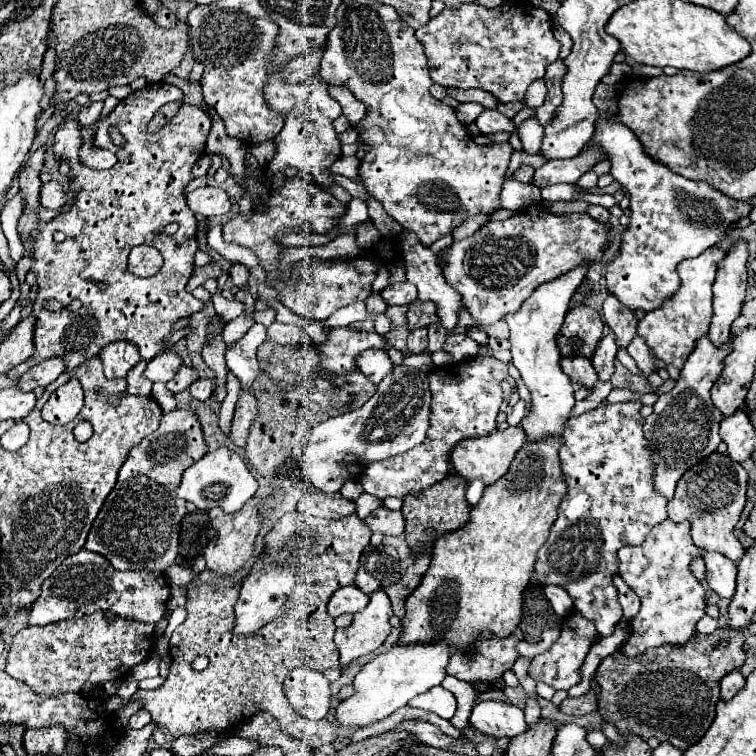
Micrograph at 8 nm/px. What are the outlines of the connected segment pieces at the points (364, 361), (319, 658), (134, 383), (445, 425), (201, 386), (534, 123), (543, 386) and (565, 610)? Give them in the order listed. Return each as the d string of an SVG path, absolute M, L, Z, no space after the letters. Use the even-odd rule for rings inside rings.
M371 348L371 350L365 350L363 354L357 356L357 366L359 370L373 382L373 384L379 384L387 372L391 372L393 368L393 362L389 360L387 352L381 350L381 348Z
M355 514L337 520L337 530L305 530L299 532L297 538L283 538L277 540L277 552L293 550L293 548L303 548L305 556L295 558L299 566L303 568L303 584L297 586L297 594L291 594L291 606L287 606L287 614L283 618L277 618L275 622L267 624L255 638L235 638L233 634L233 624L235 624L235 614L233 606L237 602L239 594L239 584L233 588L219 588L215 590L211 584L203 586L181 586L181 590L187 592L187 618L181 626L177 626L171 634L171 644L169 644L169 654L173 658L171 662L171 672L167 676L167 682L159 690L139 690L137 700L143 704L147 712L151 712L151 718L155 724L165 726L173 736L183 736L183 734L197 734L203 730L231 730L237 728L237 724L247 722L251 716L257 712L269 712L279 720L279 726L285 734L301 740L311 740L317 732L315 722L303 722L303 716L293 710L289 704L287 696L281 694L281 684L285 676L299 666L307 666L319 672L325 672L327 668L339 668L339 650L333 642L335 634L335 622L327 614L327 602L333 596L335 590L343 586L351 586L355 582L357 574L357 564L359 556L365 550L365 546L371 540L371 530L365 526L361 518ZM197 656L207 656L209 666L203 672L197 672L191 668L191 662Z
M141 360L137 362L129 372L127 372L127 394L141 394L141 396L151 396L151 386L153 382L143 376L147 362Z
M475 356L465 362L433 368L429 374L431 388L431 418L427 438L421 446L381 462L369 462L361 484L367 494L377 498L405 498L407 494L417 494L437 482L441 482L449 472L451 450L465 438L479 438L491 434L497 427L497 414L503 402L501 382L509 378L507 364L495 358Z
M197 378L195 384L191 384L191 396L197 400L207 400L213 394L213 380L211 378Z
M535 116L523 120L517 128L517 134L519 134L519 140L523 142L523 150L527 154L535 154L535 150L539 150L539 142L543 138L543 126L539 124L539 120Z
M587 262L575 266L573 270L569 270L567 274L557 276L555 280L549 280L541 286L537 286L533 290L533 294L523 302L523 306L513 312L503 316L503 320L509 326L509 340L511 340L511 362L513 366L519 370L523 382L527 384L531 398L533 398L533 406L531 412L527 412L527 416L521 422L521 428L525 430L527 438L531 442L539 440L539 438L547 438L547 436L559 436L563 432L563 426L573 410L575 398L573 398L573 386L571 380L567 378L567 374L563 374L561 366L559 366L559 348L557 348L557 334L561 330L565 312L569 308L569 300L573 296L573 292L577 290L577 286L585 280L587 276Z
M545 586L545 596L551 604L551 608L555 610L557 616L567 616L573 610L573 602L571 596L567 594L567 590L563 590L561 586Z

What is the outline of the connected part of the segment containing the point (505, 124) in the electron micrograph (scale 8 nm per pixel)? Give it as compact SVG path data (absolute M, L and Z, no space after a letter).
M485 110L477 120L477 128L481 134L495 134L495 132L513 132L515 124L511 118L501 114L499 110Z

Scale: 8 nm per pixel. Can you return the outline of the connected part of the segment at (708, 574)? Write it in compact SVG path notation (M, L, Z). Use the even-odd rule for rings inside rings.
M705 554L705 582L707 586L719 594L721 598L733 598L735 594L735 576L737 568L729 558L723 558L719 554Z

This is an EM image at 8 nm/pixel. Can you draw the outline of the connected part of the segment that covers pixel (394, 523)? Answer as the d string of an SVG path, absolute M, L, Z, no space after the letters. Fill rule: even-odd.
M379 506L375 512L371 512L365 522L373 532L383 532L387 536L399 536L405 530L405 518L401 510L389 510L385 506Z

